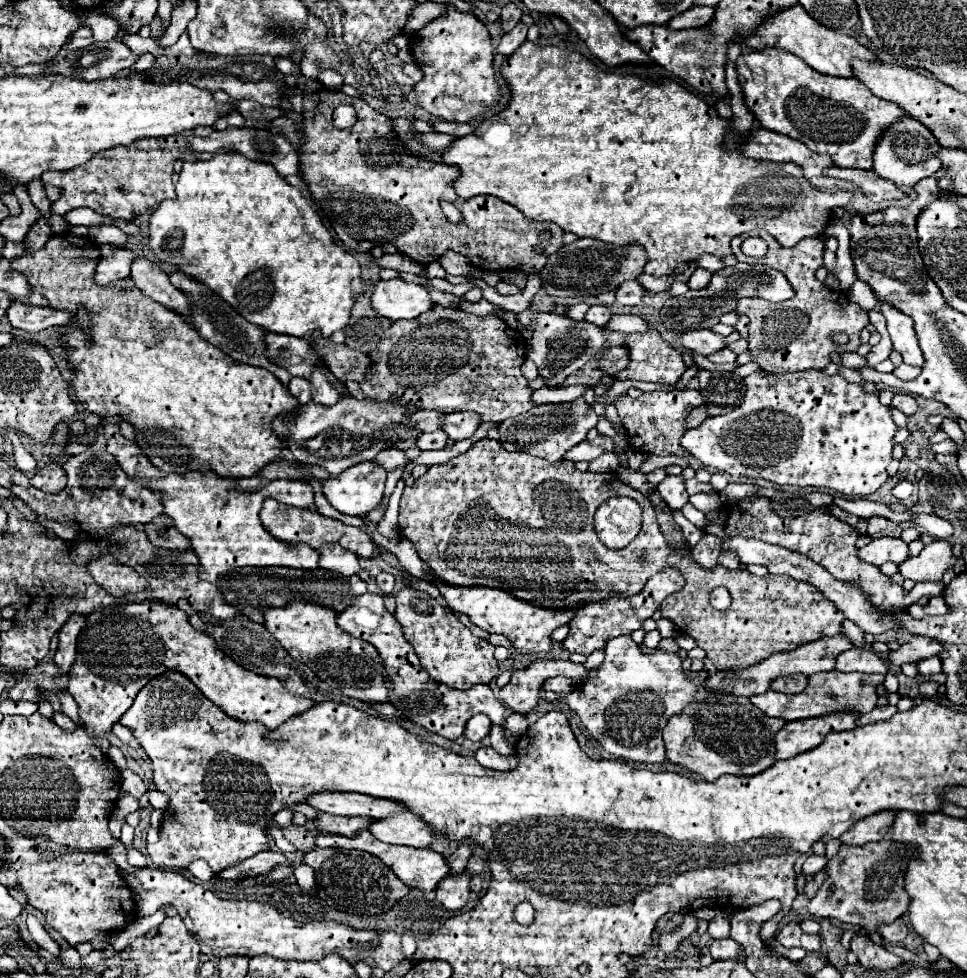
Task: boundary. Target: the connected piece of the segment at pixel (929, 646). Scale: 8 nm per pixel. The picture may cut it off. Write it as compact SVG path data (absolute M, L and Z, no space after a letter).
M914 636L910 642L902 644L900 650L892 652L888 656L888 662L896 664L896 666L902 666L904 662L920 662L924 658L938 656L942 652L942 648L944 646L938 640L932 640L928 636Z

